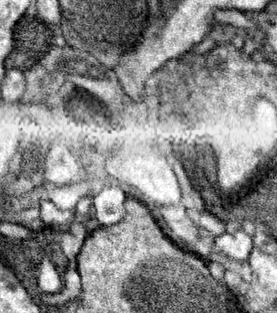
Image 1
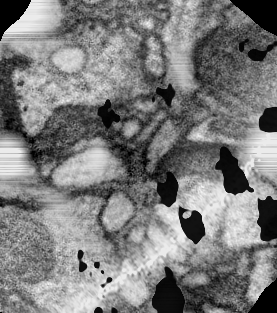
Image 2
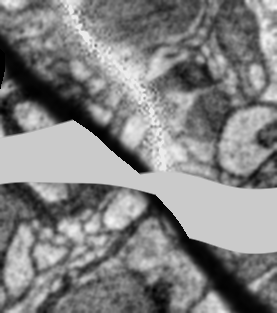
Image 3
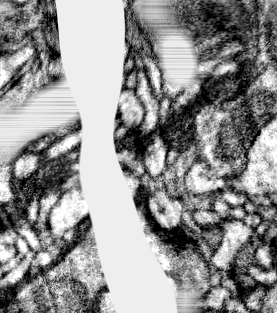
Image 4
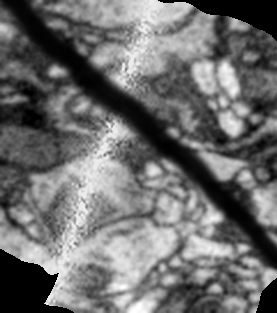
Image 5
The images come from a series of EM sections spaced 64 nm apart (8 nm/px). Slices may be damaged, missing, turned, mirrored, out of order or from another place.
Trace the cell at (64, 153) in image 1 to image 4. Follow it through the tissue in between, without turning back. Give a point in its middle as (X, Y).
(201, 180)

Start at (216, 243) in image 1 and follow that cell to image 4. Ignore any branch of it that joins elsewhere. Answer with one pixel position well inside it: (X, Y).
(3, 252)

